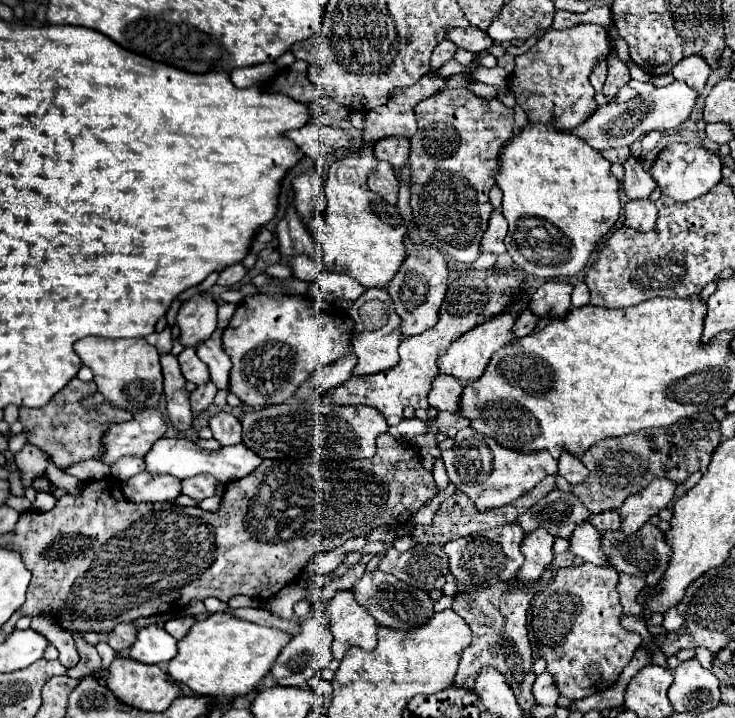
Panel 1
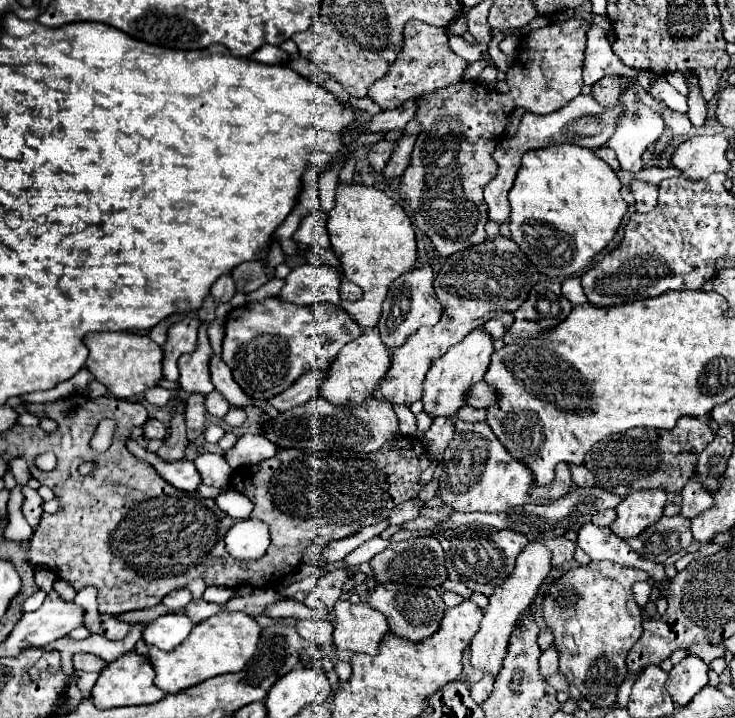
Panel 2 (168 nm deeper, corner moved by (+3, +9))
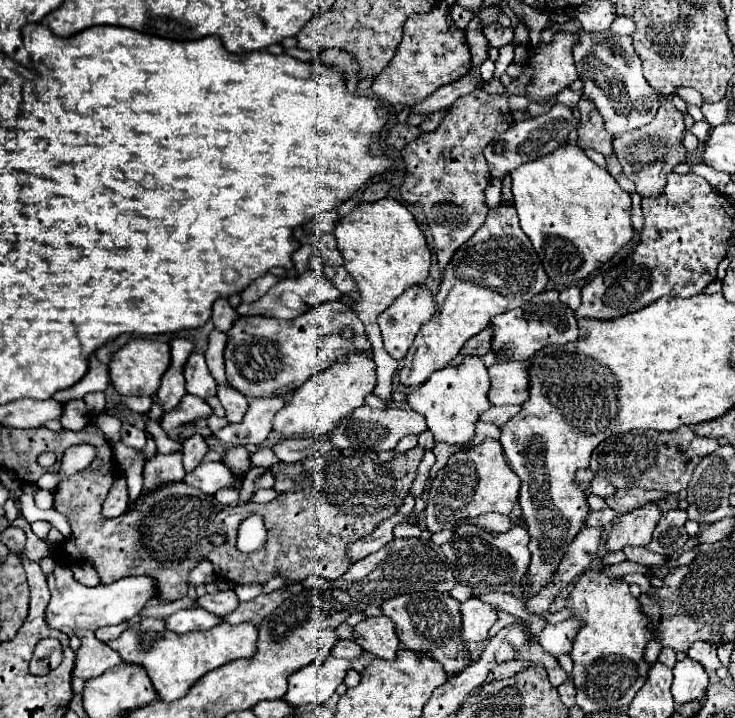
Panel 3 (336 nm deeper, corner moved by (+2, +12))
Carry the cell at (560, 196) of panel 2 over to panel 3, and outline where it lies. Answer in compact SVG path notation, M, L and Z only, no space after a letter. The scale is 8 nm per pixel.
M570 140L566 146L556 148L552 154L546 154L540 160L522 164L522 168L514 170L510 178L512 178L514 208L520 218L520 228L524 230L534 250L538 252L546 274L558 286L570 286L574 284L574 280L582 280L588 274L592 274L604 262L608 262L616 252L620 252L634 234L630 222L630 206L632 206L630 194L618 186L618 182L608 174L608 170L596 166L576 144L576 140Z

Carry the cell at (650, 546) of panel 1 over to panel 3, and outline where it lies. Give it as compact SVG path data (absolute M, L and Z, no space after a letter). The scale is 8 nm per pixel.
M676 508L676 510L664 512L652 534L652 542L646 548L662 556L672 556L676 550L680 550L690 540L684 524L686 524L684 510Z

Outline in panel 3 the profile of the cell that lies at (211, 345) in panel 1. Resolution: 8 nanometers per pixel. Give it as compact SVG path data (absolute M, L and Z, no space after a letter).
M218 386L218 394L216 394L226 410L228 420L232 422L240 422L248 410L248 398L242 392L236 392L232 386Z

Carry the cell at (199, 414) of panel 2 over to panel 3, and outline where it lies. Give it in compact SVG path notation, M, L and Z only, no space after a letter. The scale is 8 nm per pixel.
M194 434L194 436L186 438L186 440L182 442L184 470L186 470L186 472L194 470L194 466L198 466L198 464L202 462L202 458L204 458L204 454L206 454L206 452L208 452L208 446L206 446L206 442L204 442L204 438L202 438L202 436Z

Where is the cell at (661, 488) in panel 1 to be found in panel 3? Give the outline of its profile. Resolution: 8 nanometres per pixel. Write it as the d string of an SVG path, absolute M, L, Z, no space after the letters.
M648 502L632 512L622 514L608 534L608 552L618 552L624 546L646 546L660 520L660 514L662 512L656 502Z

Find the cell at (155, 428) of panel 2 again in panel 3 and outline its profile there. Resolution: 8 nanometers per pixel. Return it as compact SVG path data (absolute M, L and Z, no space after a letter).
M186 394L176 408L172 408L172 410L162 414L160 428L162 430L174 430L174 428L178 428L182 424L188 424L192 420L208 418L210 414L212 414L212 408L202 398Z

